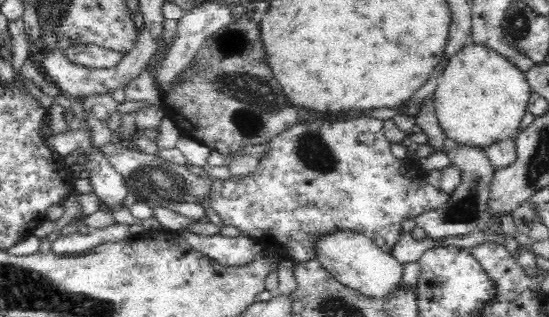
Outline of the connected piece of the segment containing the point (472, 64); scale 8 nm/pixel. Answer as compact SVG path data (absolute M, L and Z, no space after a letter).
M469 40L447 62L434 92L436 117L438 123L444 128L444 134L452 140L470 142L472 146L492 146L496 142L515 138L520 132L521 122L527 114L528 101L533 94L526 75L518 67L490 47Z

